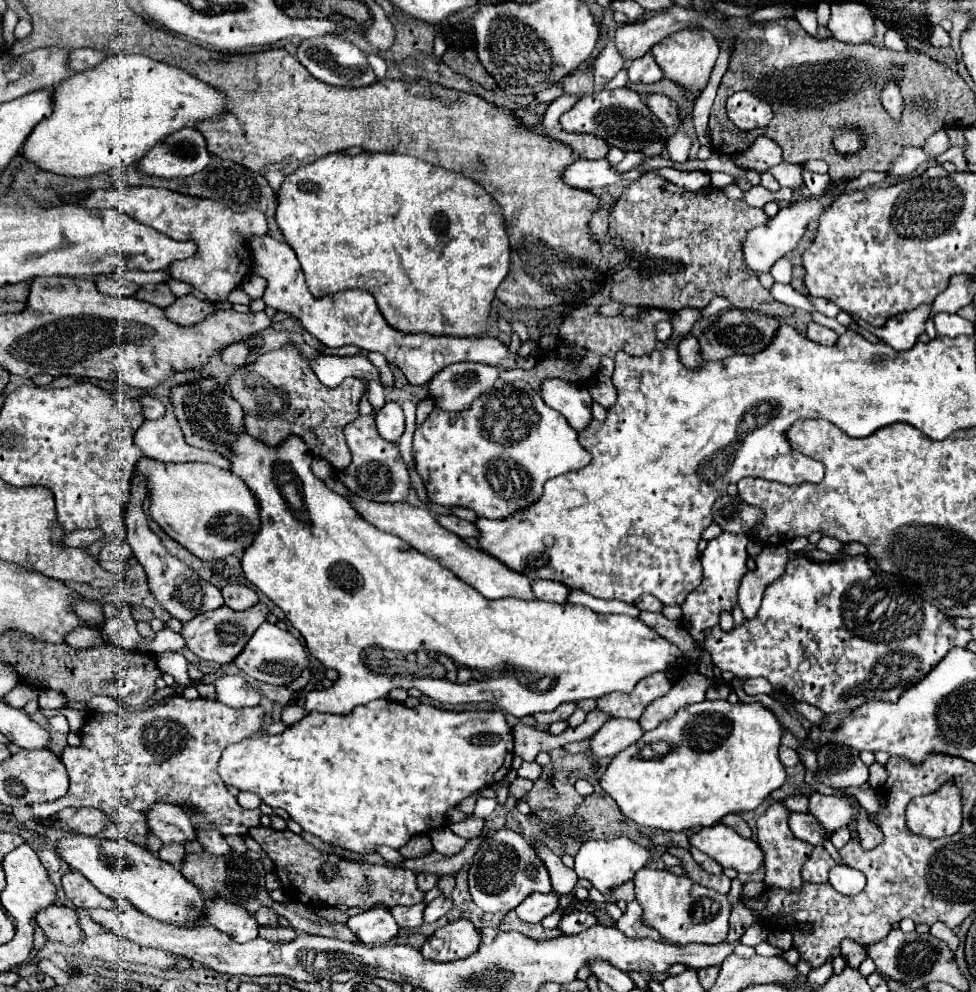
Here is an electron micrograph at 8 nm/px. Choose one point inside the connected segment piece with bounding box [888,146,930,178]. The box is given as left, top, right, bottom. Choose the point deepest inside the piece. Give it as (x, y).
(910, 158)

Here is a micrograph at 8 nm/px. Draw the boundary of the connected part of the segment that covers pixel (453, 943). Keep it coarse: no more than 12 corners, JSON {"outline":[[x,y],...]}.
{"outline":[[456,920],[426,938],[420,952],[432,962],[470,956],[480,936]]}

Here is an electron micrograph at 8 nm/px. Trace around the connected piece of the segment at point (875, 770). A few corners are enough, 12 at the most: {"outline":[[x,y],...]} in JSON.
{"outline":[[872,764],[868,784],[878,789],[886,782],[886,768]]}

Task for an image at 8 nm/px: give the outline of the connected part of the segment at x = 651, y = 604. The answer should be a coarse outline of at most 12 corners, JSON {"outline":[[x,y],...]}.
{"outline":[[642,594],[636,600],[640,610],[660,612],[662,604],[652,594]]}

